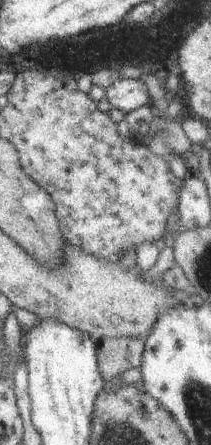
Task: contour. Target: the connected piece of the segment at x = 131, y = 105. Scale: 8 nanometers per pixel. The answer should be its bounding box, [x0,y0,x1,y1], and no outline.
[105,79,150,114]

